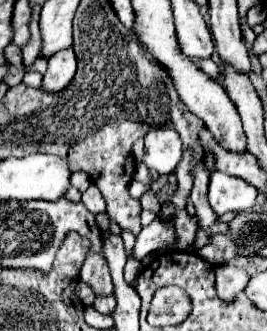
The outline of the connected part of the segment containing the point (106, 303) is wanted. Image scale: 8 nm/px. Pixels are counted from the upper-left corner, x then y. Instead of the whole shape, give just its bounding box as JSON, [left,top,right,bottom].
[92,296,116,314]

